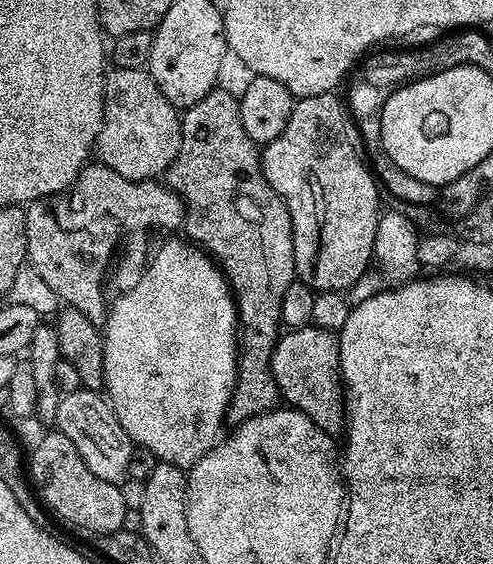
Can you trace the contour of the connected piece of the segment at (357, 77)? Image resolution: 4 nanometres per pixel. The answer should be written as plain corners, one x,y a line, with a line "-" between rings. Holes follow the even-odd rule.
362,71
356,72
352,79
351,93
347,95
347,105
355,121
355,126
358,128
359,137
363,141
364,152
372,172
375,173
376,178
381,182
382,188
386,192
388,190
395,198
402,199
403,202
409,205
427,207
427,197
437,197
436,186
423,183
419,179
413,178
408,172
403,171
401,167
397,167
397,163
393,163
389,159
389,155
383,147
383,140
381,139
381,111
388,99
388,95
395,91
396,86
392,84
375,85
370,78
367,78
367,74
-
367,85
375,85
375,89
367,89

